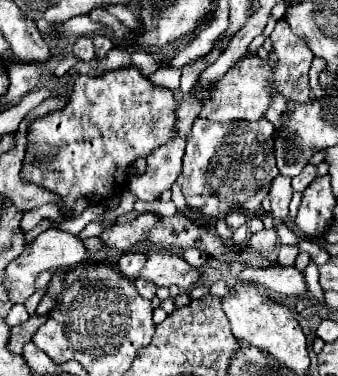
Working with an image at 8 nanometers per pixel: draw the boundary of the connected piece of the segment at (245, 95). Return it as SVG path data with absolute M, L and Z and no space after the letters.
M278 22L272 32L272 52L270 60L262 60L258 56L240 60L236 66L232 66L224 80L212 88L212 96L208 102L204 100L204 108L200 110L200 118L216 120L216 122L232 122L232 120L260 120L262 114L268 110L272 92L278 90L286 98L296 100L300 104L310 104L310 84L308 84L308 72L312 64L312 50L300 40L286 22Z

